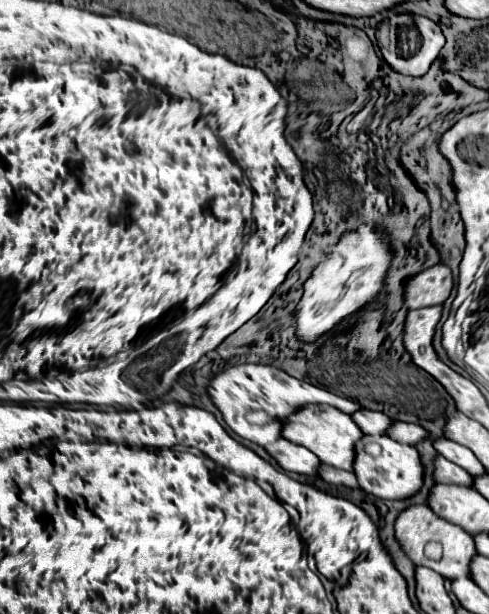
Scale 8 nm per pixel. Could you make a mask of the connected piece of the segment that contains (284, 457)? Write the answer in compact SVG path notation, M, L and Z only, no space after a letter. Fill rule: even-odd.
M277 439L275 443L267 445L265 451L279 463L281 469L291 473L305 473L305 475L317 475L319 459L311 455L305 447L299 447L287 439Z

